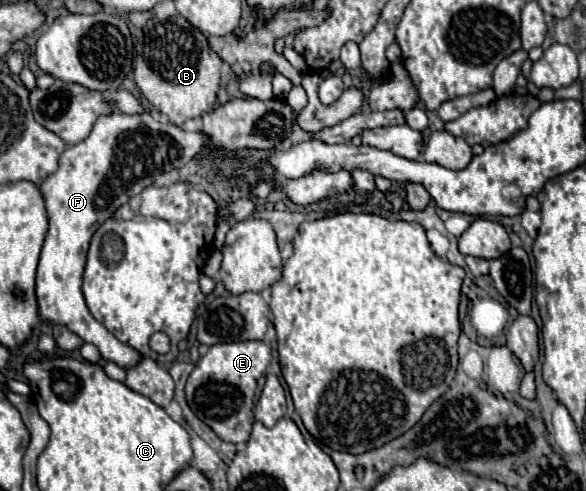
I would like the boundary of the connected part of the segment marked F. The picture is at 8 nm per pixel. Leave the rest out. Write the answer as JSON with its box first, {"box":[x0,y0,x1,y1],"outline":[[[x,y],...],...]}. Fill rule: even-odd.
{"box":[36,111,204,369],"outline":[[[112,111],[110,115],[96,119],[84,141],[66,147],[60,155],[58,171],[40,183],[48,211],[48,233],[36,275],[40,315],[50,323],[66,325],[86,343],[94,343],[106,361],[114,361],[120,367],[130,369],[142,357],[132,347],[120,343],[88,311],[82,295],[82,275],[91,238],[118,207],[128,203],[130,197],[142,193],[162,173],[180,169],[196,153],[200,153],[204,141],[204,133],[186,133],[180,127],[158,123],[146,111],[134,115]],[[74,161],[78,161],[78,165],[74,165]],[[82,161],[98,161],[98,169],[90,169],[90,165],[82,165]]]}

